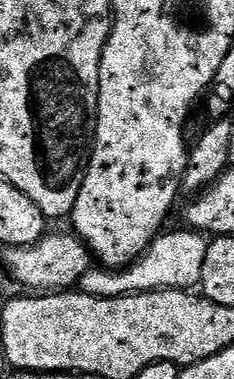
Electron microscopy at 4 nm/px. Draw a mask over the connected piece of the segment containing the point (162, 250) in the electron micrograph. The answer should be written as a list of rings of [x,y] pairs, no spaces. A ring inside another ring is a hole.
[[[188,227],[179,228],[174,230],[173,233],[161,232],[156,240],[149,245],[147,253],[142,254],[139,259],[124,266],[123,269],[106,269],[103,267],[89,269],[86,275],[82,275],[78,286],[79,292],[95,297],[133,297],[136,293],[153,293],[159,289],[195,290],[202,279],[202,263],[206,263],[209,238],[203,232],[193,231]]]

